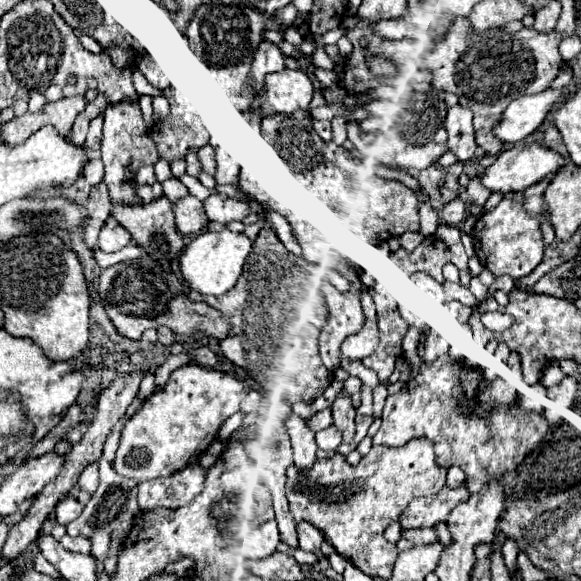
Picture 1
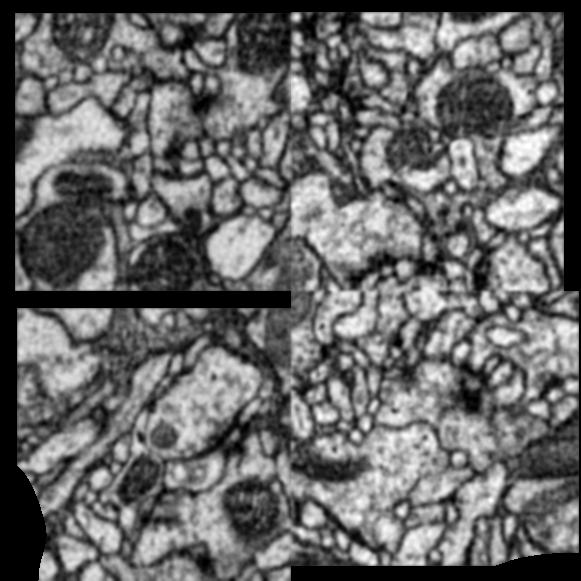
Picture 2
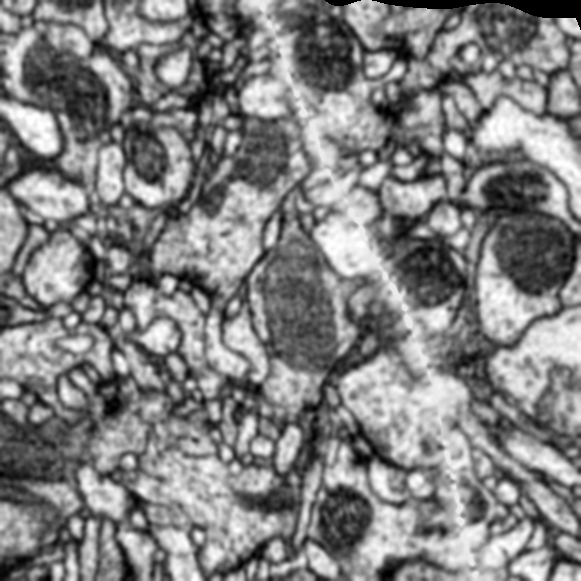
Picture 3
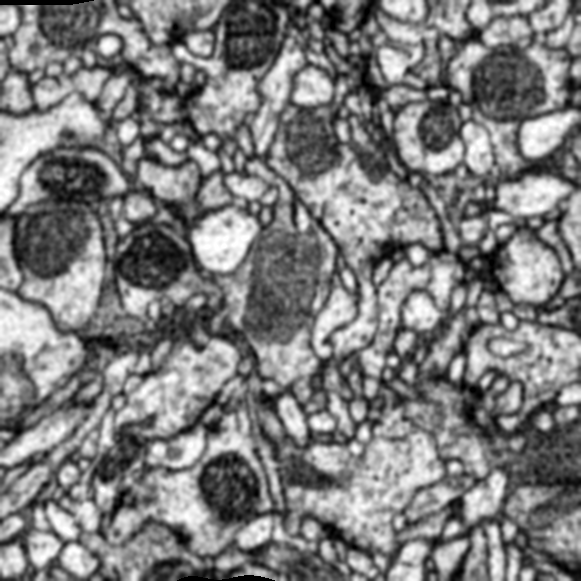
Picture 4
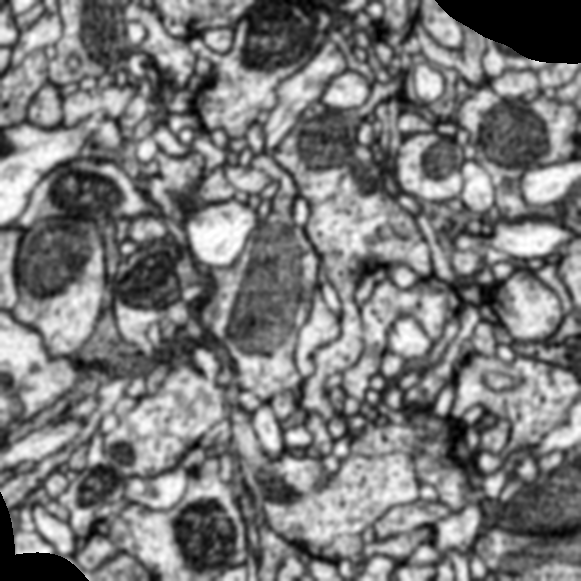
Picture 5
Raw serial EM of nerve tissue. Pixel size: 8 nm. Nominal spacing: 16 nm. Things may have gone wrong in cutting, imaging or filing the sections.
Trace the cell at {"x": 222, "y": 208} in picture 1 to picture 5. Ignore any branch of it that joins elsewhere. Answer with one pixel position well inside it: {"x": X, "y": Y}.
{"x": 254, "y": 182}

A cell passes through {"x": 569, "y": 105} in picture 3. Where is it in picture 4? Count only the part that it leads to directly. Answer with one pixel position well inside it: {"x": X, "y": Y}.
{"x": 16, "y": 95}

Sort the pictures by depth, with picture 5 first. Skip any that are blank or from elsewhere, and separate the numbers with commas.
5, 4, 3, 2, 1

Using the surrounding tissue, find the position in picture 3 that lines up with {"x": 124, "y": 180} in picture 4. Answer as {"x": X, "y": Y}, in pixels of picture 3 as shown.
{"x": 461, "y": 193}

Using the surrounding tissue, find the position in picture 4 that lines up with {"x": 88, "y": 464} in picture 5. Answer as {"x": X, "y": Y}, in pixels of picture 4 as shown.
{"x": 99, "y": 450}

